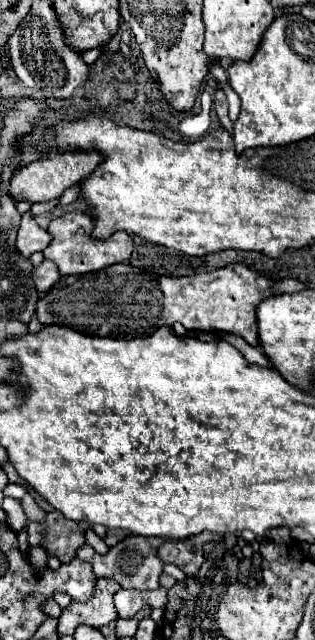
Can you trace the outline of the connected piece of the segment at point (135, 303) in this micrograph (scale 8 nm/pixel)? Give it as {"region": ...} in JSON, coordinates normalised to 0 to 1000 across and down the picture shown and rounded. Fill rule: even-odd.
{"region":[[[362,413],[317,425],[190,434],[121,469],[114,494],[140,509],[178,506],[279,525],[400,531],[470,525],[508,509],[571,503],[590,516],[730,519],[768,525],[794,541],[813,541],[822,538],[813,475],[863,463],[857,447],[863,438],[806,428],[768,413],[578,434],[476,428],[419,413]]]}

